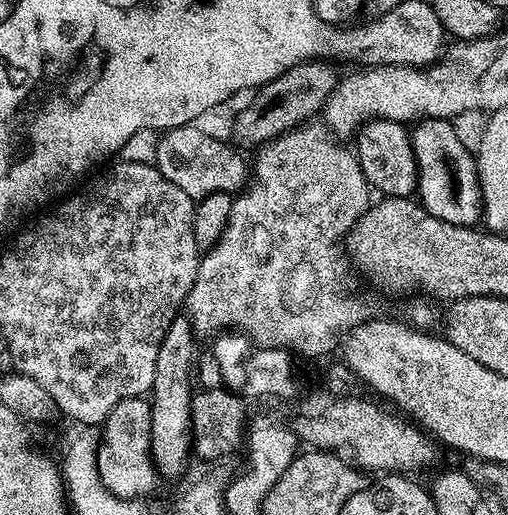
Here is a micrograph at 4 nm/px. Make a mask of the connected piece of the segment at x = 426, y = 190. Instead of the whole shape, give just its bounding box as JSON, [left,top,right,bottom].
[410,117,482,226]

